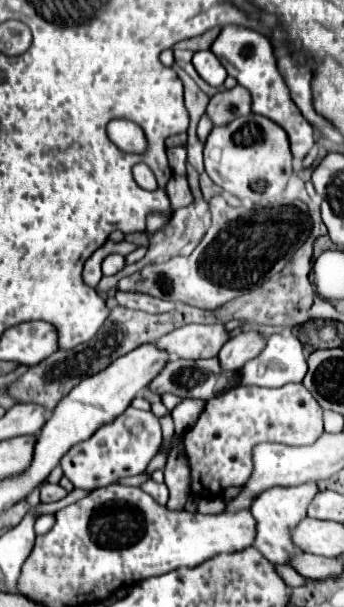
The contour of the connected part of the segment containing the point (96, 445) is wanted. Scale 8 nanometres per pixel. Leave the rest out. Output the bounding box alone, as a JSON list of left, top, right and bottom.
[61,407,161,489]

